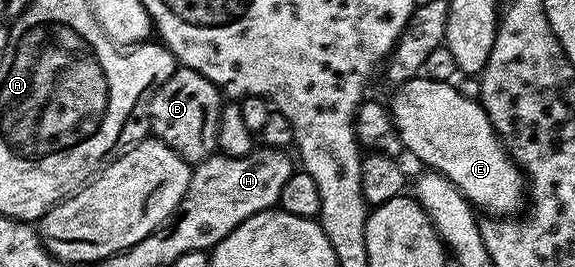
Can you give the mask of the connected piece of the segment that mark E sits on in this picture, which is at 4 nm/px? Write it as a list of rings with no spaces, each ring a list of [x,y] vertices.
[[[417,77],[399,84],[392,95],[390,110],[396,132],[400,134],[400,146],[409,151],[425,168],[445,175],[472,204],[473,208],[492,217],[512,217],[525,206],[526,180],[519,167],[505,151],[503,143],[490,125],[488,115],[475,98],[463,95],[451,82],[442,79]]]

